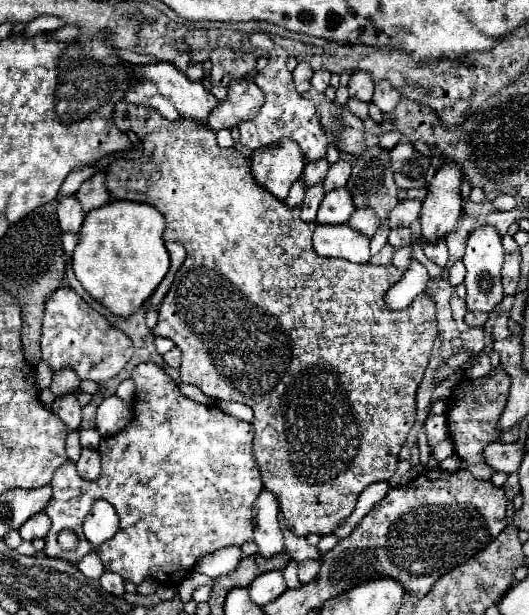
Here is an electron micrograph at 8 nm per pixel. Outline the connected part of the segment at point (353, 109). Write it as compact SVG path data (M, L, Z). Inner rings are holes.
M349 98L347 108L349 108L349 112L351 112L351 114L355 114L355 116L357 116L357 118L361 118L361 120L367 120L367 118L369 118L367 102L361 102L361 100L357 100L357 98Z

